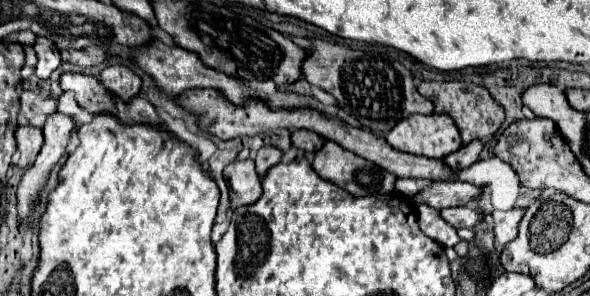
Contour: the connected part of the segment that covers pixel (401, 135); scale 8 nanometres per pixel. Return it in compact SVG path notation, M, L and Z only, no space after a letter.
M412 114L394 126L386 140L402 152L428 158L444 158L462 146L460 130L448 114Z

